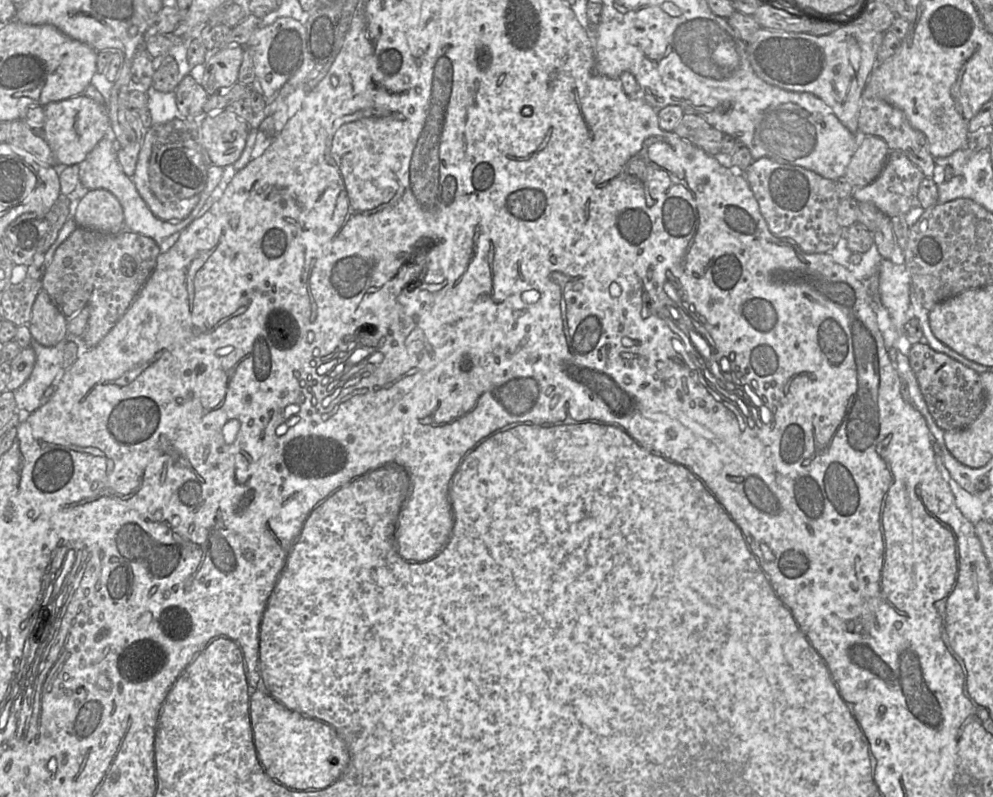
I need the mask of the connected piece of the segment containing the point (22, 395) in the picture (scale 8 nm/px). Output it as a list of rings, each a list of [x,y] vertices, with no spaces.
[[[66,340],[53,347],[45,347],[32,341],[36,361],[29,378],[13,391],[17,410],[33,413],[40,408],[40,401],[46,389],[55,385],[62,372]]]

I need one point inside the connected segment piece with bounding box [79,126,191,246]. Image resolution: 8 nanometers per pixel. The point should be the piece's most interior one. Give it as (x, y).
(100, 169)

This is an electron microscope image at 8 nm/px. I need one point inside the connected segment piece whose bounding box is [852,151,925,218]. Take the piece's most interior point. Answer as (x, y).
(894, 192)

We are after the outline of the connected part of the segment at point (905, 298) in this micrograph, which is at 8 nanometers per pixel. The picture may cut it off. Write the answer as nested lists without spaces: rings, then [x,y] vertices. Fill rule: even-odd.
[[[882,259],[878,270],[880,303],[889,313],[896,331],[903,334],[903,327],[909,320],[911,277],[905,264],[895,264]]]

